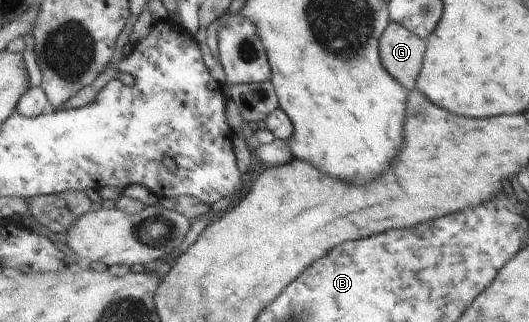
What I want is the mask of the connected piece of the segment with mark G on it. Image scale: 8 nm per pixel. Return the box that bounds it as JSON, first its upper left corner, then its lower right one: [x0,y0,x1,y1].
[379,22,426,92]

